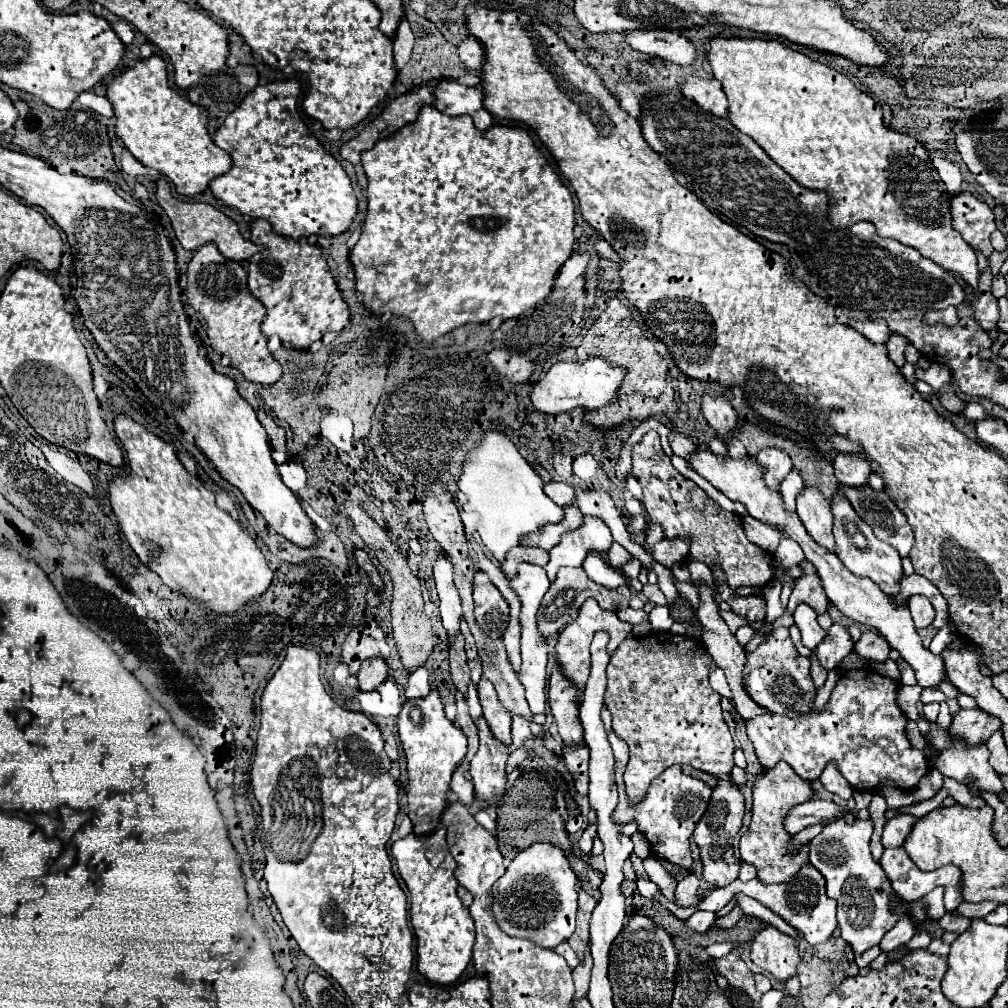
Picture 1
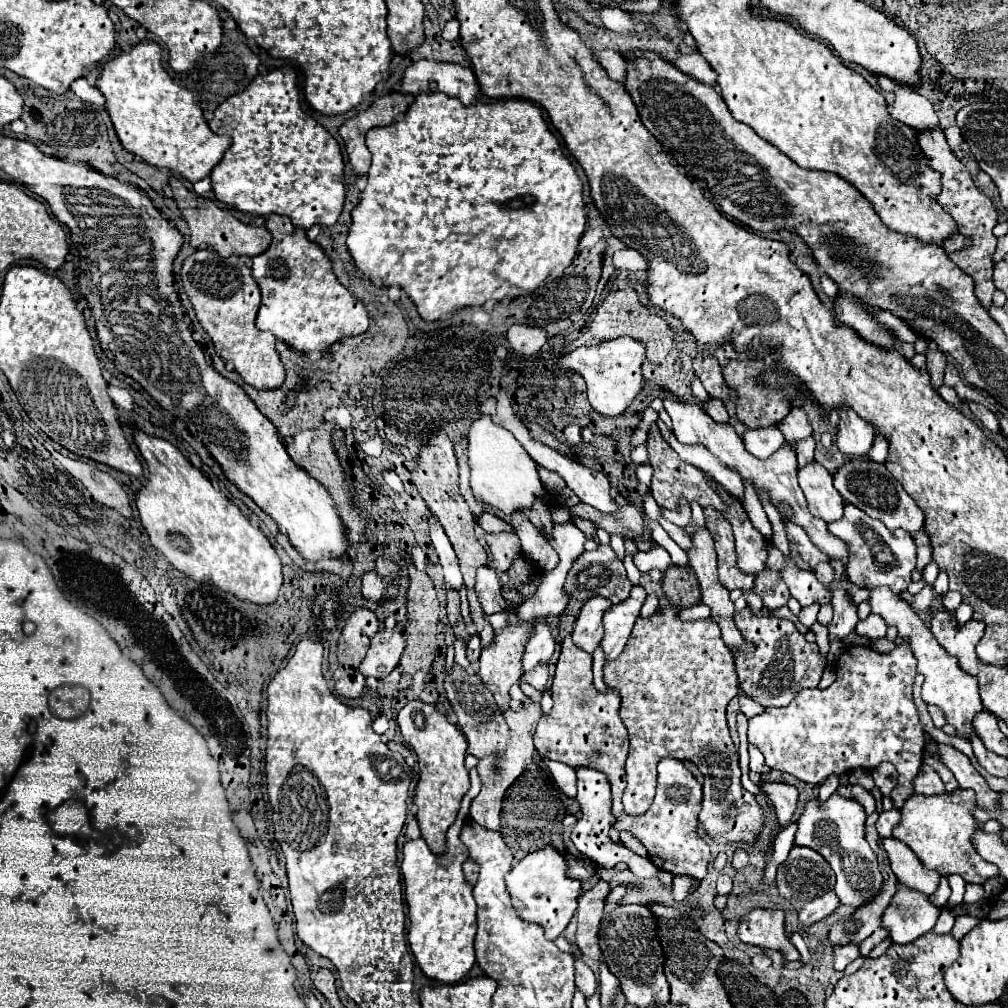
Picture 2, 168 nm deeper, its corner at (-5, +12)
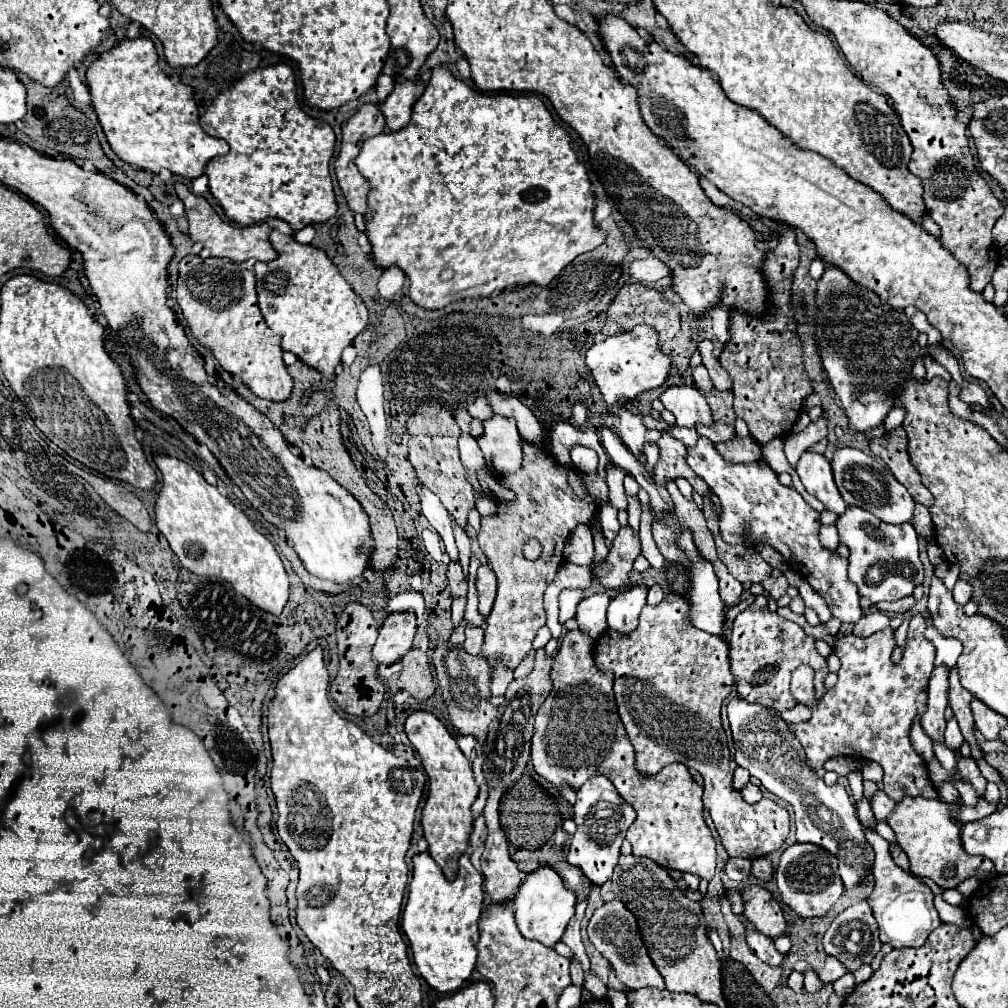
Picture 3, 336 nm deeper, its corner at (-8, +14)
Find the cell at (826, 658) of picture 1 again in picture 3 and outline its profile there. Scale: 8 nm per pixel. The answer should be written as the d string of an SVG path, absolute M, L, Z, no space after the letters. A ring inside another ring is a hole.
M700 436L696 446L688 448L688 464L720 498L720 536L726 544L772 546L784 556L790 568L796 568L826 600L834 618L854 624L860 620L860 594L848 578L848 560L820 544L820 512L816 512L792 486L780 484L778 474L762 460L748 464L726 462L716 446L704 436Z

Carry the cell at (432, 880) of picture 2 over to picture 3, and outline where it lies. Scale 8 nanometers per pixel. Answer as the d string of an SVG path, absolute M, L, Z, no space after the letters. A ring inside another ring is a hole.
M418 854L412 860L414 874L408 892L408 904L402 914L402 930L408 936L414 964L420 976L436 992L448 994L462 988L476 966L478 914L482 914L484 890L482 874L472 866L470 854L460 856L460 870L454 882L448 882L430 854Z

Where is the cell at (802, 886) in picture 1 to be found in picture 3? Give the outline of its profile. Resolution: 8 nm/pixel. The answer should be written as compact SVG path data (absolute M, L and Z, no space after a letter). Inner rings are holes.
M816 844L788 846L782 852L780 864L776 868L776 882L778 882L780 902L786 904L798 918L824 916L844 892L844 886L838 874L838 858Z

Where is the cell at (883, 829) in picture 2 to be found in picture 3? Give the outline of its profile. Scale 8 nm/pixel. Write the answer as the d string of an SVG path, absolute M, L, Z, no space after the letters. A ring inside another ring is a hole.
M878 790L872 798L870 798L870 806L872 806L872 812L876 816L876 820L886 820L890 816L890 812L894 810L896 802L892 798L888 798L882 790Z

